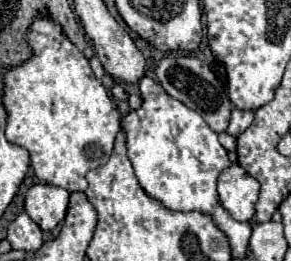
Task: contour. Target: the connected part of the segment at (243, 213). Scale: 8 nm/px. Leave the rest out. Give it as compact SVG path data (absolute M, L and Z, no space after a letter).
M230 165L218 177L218 195L236 221L250 221L260 195L260 183L240 165Z

